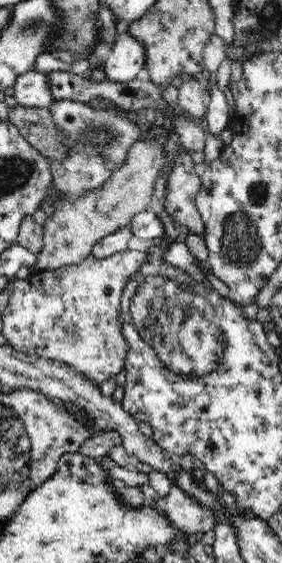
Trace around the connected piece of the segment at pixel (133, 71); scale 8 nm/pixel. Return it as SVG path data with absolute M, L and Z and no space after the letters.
M123 30L104 61L104 79L114 82L132 81L144 76L145 66L145 44Z

